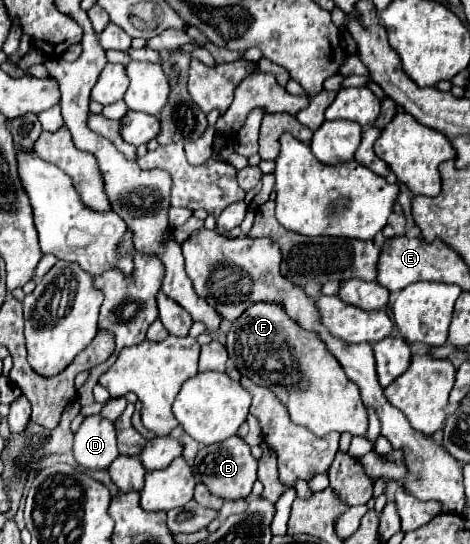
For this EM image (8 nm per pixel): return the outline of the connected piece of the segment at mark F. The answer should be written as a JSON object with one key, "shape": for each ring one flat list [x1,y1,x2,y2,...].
{"shape":[[256,302,232,322,226,348,242,376,270,388,280,398,292,422,312,430,316,436,326,436,332,430,364,436,368,416,364,416,360,390,316,336,316,332,300,328,300,324,286,314,282,304]]}

